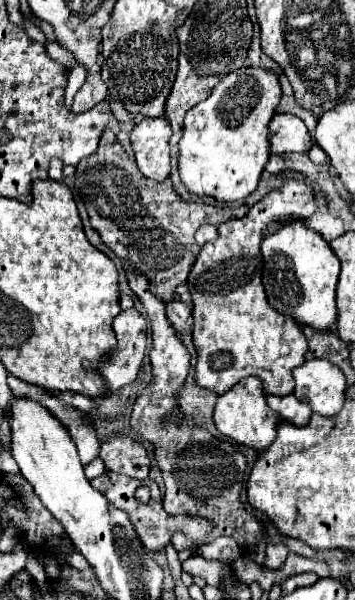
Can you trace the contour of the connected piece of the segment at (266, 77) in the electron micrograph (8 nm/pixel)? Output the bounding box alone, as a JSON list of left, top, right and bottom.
[178,68,280,202]

